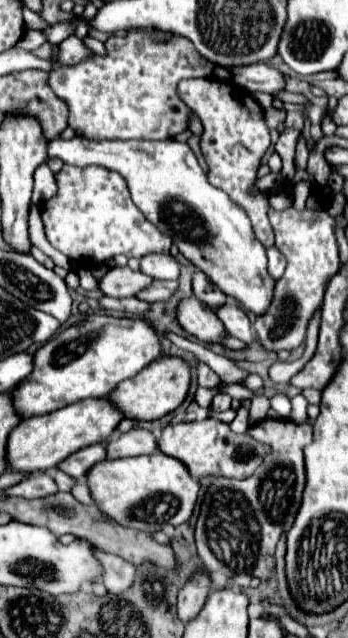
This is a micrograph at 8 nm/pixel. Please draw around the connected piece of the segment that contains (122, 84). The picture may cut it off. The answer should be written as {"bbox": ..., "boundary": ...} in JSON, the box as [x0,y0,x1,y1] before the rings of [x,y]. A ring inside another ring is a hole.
{"bbox":[48,32,212,140],"boundary":[[[128,32],[126,36],[110,36],[106,40],[108,56],[94,56],[78,66],[58,66],[50,72],[48,84],[52,92],[68,106],[68,124],[94,140],[166,140],[186,130],[188,106],[178,98],[176,86],[184,78],[208,78],[212,76],[212,64],[202,58],[192,42],[182,36],[174,36],[170,42],[154,42],[140,32]]]}

